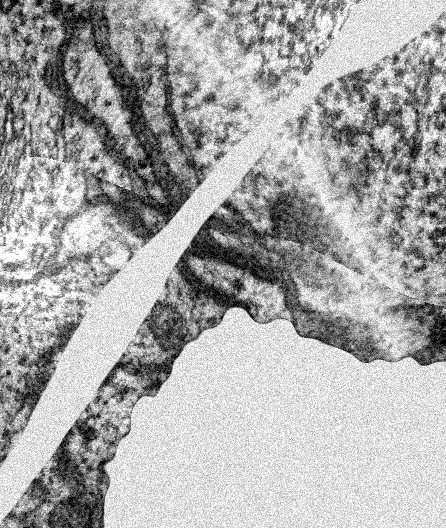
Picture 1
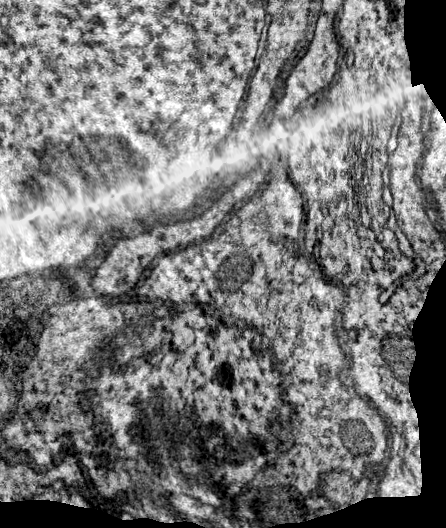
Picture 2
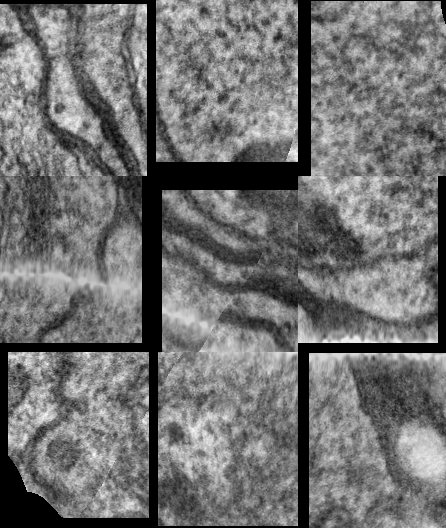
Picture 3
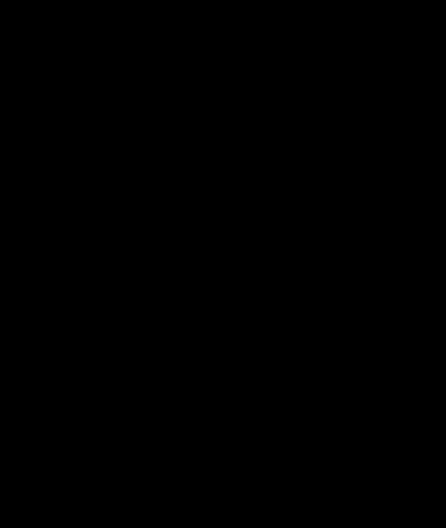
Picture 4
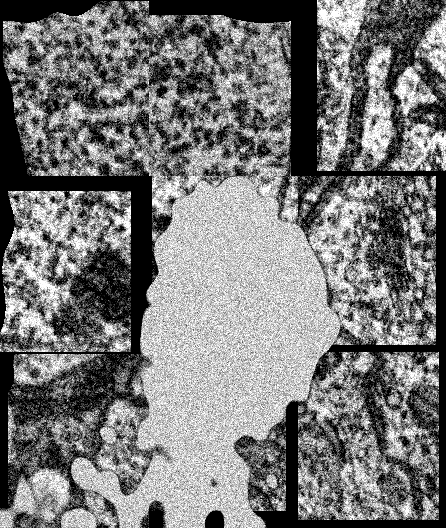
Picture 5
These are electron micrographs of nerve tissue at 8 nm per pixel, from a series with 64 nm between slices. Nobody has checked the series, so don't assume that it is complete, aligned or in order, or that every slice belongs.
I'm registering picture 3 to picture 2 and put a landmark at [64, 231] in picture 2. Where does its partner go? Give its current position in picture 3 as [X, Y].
[325, 270]

